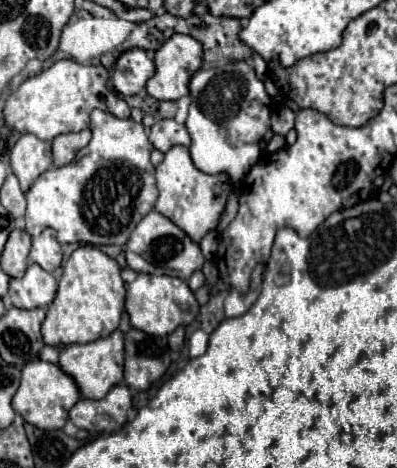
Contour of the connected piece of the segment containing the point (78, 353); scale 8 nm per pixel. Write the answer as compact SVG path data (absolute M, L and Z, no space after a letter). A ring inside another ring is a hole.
M120 330L110 332L106 338L98 338L88 344L62 346L58 354L58 366L70 378L74 378L80 394L90 400L100 400L106 392L124 378L124 334Z

